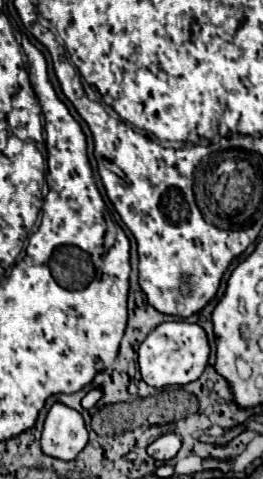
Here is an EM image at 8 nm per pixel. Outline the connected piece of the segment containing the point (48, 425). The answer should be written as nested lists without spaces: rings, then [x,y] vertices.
[[[55,402],[45,418],[43,434],[41,434],[41,448],[47,456],[59,460],[75,460],[77,454],[87,444],[87,428],[83,416],[61,404]]]

